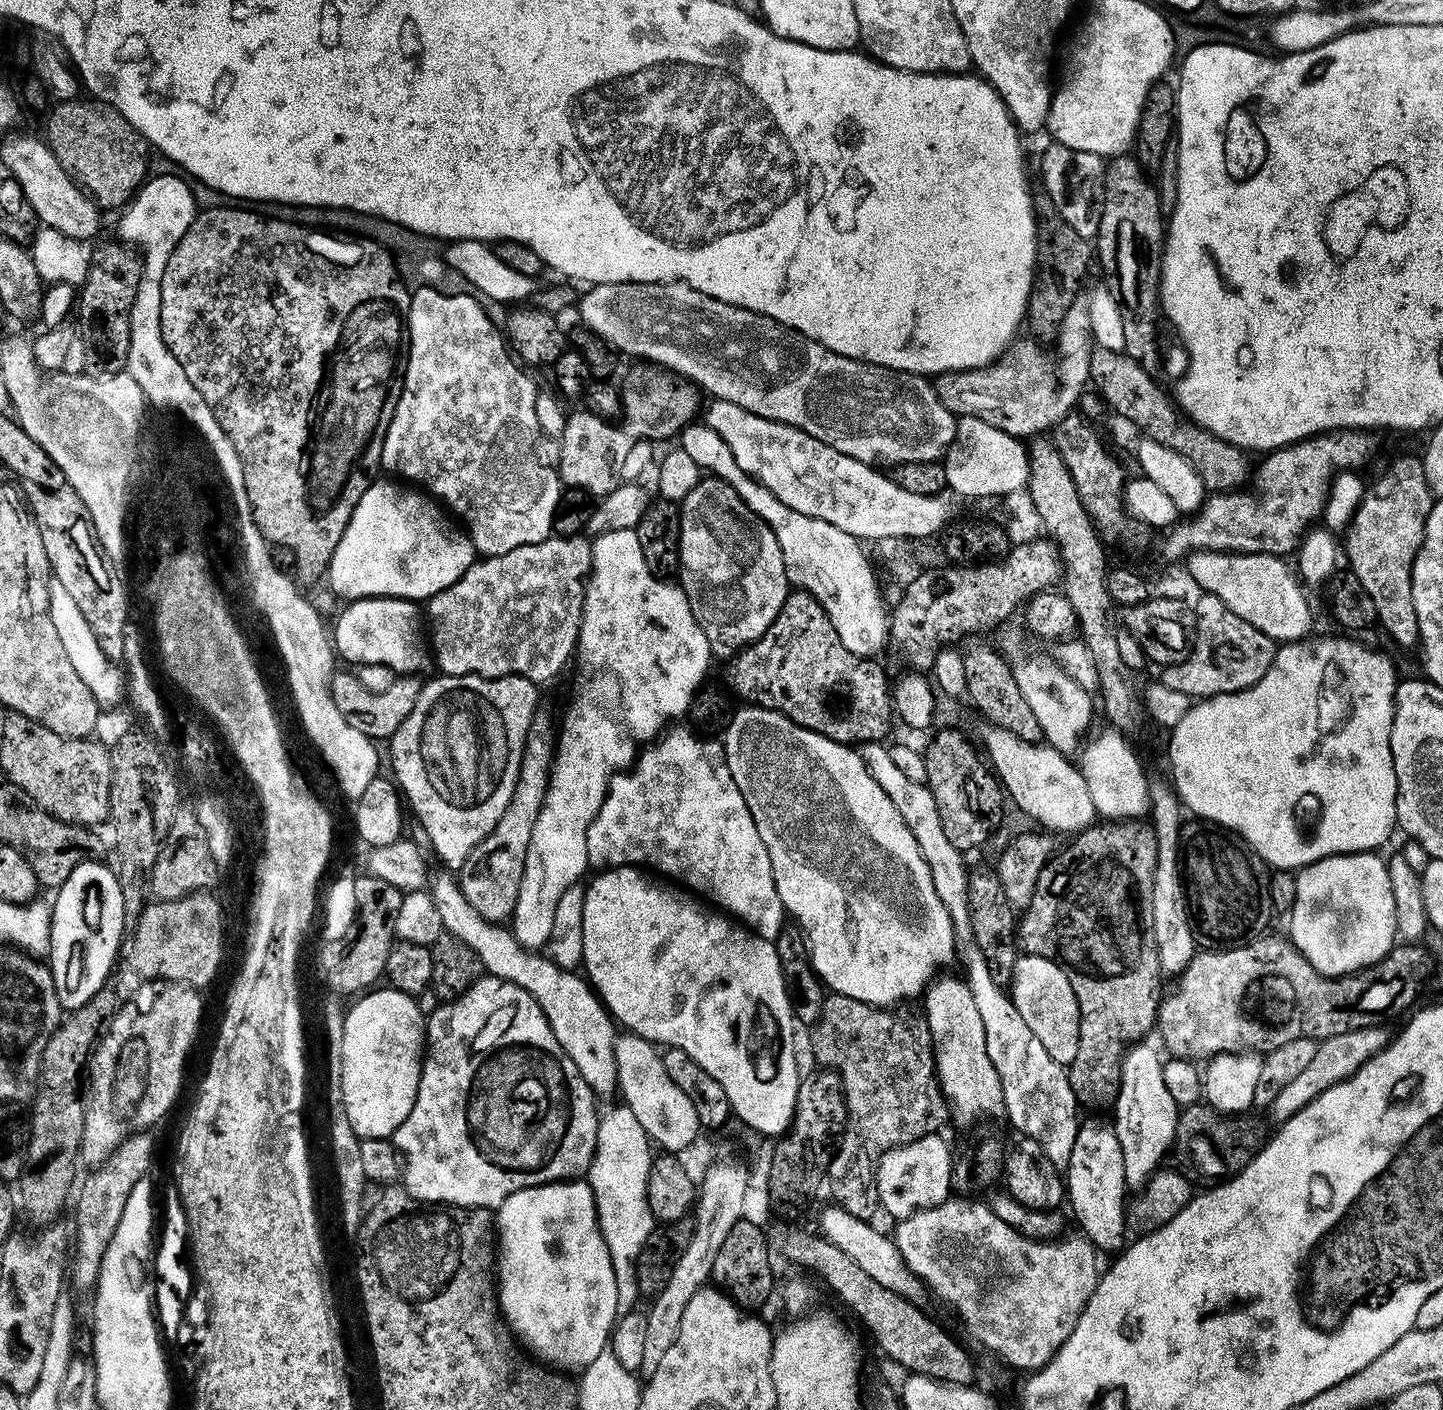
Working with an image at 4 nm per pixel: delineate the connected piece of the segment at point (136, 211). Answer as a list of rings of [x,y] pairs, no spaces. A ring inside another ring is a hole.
[[[176,176],[166,177],[164,184],[160,180],[154,180],[151,181],[152,188],[144,186],[136,193],[130,204],[132,212],[126,213],[120,220],[118,236],[121,241],[137,249],[148,244],[148,248],[152,248],[152,268],[166,270],[166,262],[176,249],[176,244],[182,238],[182,234],[186,234],[190,222],[196,216],[198,205],[196,205],[195,198],[192,197],[191,186],[193,185],[191,183],[183,184]]]

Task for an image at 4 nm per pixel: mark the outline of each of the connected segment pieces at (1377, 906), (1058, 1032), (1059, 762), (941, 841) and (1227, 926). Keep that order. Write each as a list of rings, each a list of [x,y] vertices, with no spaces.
[[[1371,851],[1354,852],[1338,856],[1327,856],[1306,868],[1299,869],[1296,876],[1296,901],[1292,904],[1292,933],[1290,939],[1292,944],[1312,964],[1312,969],[1321,972],[1323,976],[1347,976],[1350,972],[1359,972],[1360,969],[1376,964],[1380,957],[1392,951],[1394,941],[1397,939],[1396,919],[1394,918],[1394,894],[1390,894],[1390,878],[1388,877],[1388,866],[1383,859],[1379,860]]]
[[[1017,955],[1014,987],[1010,995],[1013,1006],[1025,1020],[1026,1026],[1034,1030],[1050,1050],[1056,1050],[1059,1044],[1065,1044],[1063,1059],[1071,1062],[1074,1054],[1078,1054],[1080,1004],[1076,1001],[1072,983],[1066,978],[1064,971],[1044,956]]]
[[[988,726],[984,732],[984,748],[1005,793],[1029,816],[1044,828],[1075,834],[1083,832],[1097,819],[1094,798],[1086,786],[1079,767],[1065,753],[1047,742],[1023,740],[1006,730]]]
[[[871,742],[861,744],[858,751],[860,757],[864,759],[864,765],[868,767],[869,774],[874,778],[874,782],[878,782],[878,786],[882,786],[882,790],[886,790],[890,802],[894,802],[894,810],[898,810],[898,814],[902,814],[902,822],[906,822],[910,834],[914,834],[914,842],[918,842],[918,850],[930,870],[930,878],[934,878],[934,890],[938,890],[938,898],[942,898],[953,924],[956,925],[957,937],[967,937],[970,932],[970,917],[968,914],[969,869],[964,868],[964,860],[960,857],[963,856],[961,849],[956,848],[954,842],[950,842],[950,838],[946,838],[946,830],[942,830],[942,818],[938,818],[938,802],[934,798],[934,794],[929,790],[927,783],[914,781],[914,779],[906,778],[902,774],[902,770],[898,768],[891,757],[887,743]]]
[[[1192,818],[1180,825],[1180,878],[1184,881],[1184,899],[1188,905],[1190,919],[1192,922],[1192,934],[1196,937],[1196,943],[1201,949],[1217,948],[1215,951],[1220,954],[1229,950],[1243,950],[1247,944],[1253,944],[1261,936],[1269,931],[1268,923],[1272,920],[1272,880],[1268,877],[1270,873],[1269,865],[1264,863],[1264,859],[1238,835],[1237,832],[1229,832],[1228,829],[1220,827],[1219,824],[1209,824],[1207,820]]]

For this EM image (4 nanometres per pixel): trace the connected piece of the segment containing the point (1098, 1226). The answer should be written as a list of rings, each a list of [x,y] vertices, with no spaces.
[[[1081,1119],[1074,1138],[1074,1150],[1070,1150],[1070,1162],[1066,1169],[1066,1204],[1067,1207],[1072,1207],[1072,1212],[1080,1223],[1079,1231],[1101,1253],[1116,1254],[1125,1247],[1124,1188],[1126,1189],[1127,1184],[1126,1162],[1122,1162],[1122,1142],[1118,1142],[1115,1127],[1109,1121],[1107,1124],[1104,1120]]]

